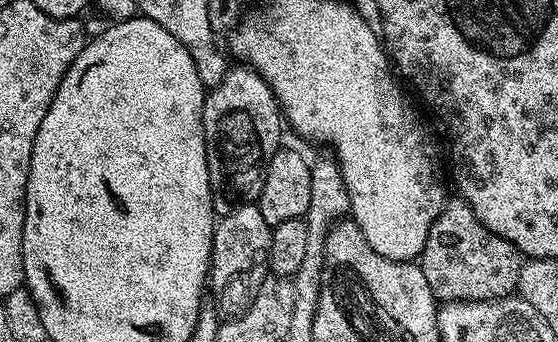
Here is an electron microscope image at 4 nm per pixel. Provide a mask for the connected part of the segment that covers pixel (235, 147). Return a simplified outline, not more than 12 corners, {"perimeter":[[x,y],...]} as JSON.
{"perimeter":[[230,66],[206,94],[214,212],[256,203],[283,143],[272,87]]}

